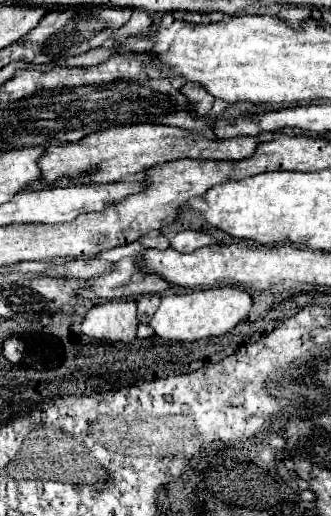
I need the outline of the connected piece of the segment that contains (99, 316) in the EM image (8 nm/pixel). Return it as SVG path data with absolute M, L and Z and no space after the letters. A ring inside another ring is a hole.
M133 300L105 302L93 306L83 318L81 330L97 340L131 342L137 332L137 304Z

